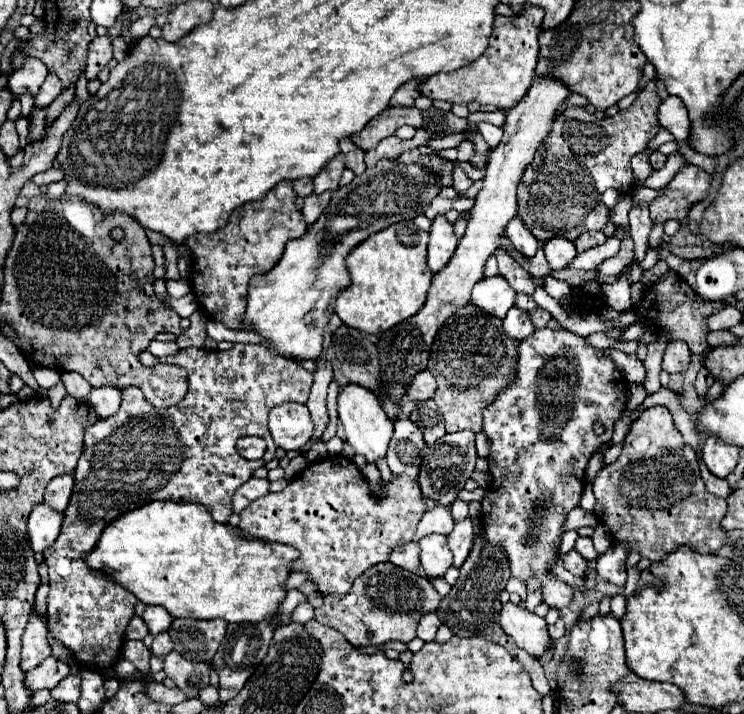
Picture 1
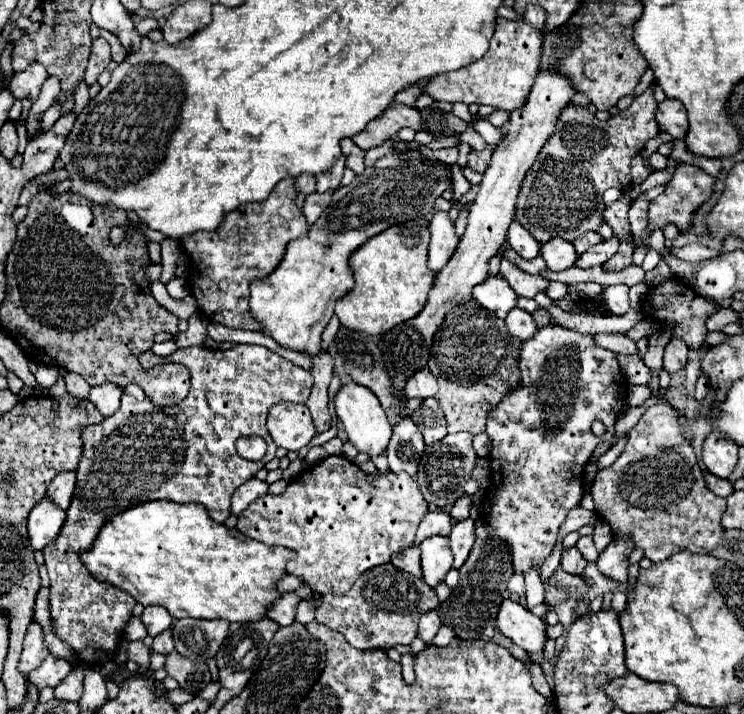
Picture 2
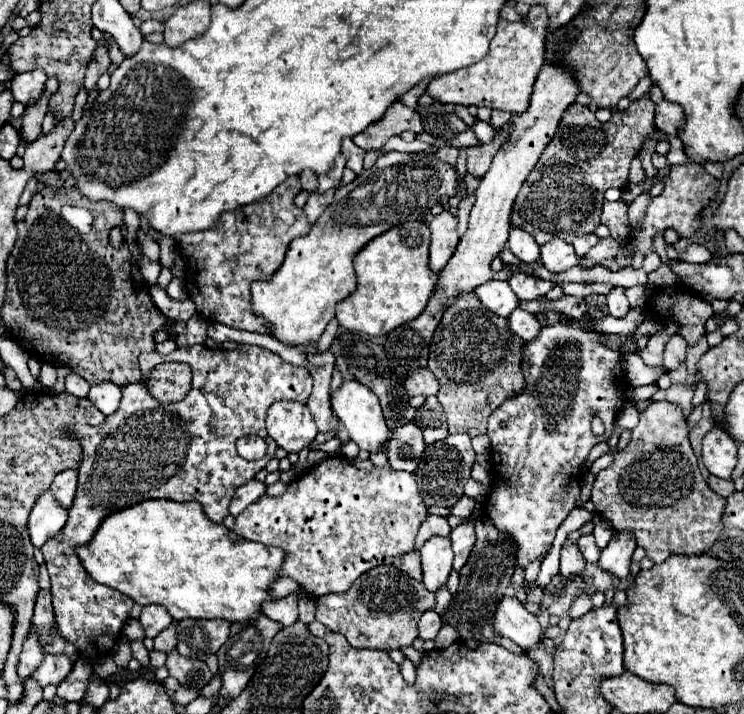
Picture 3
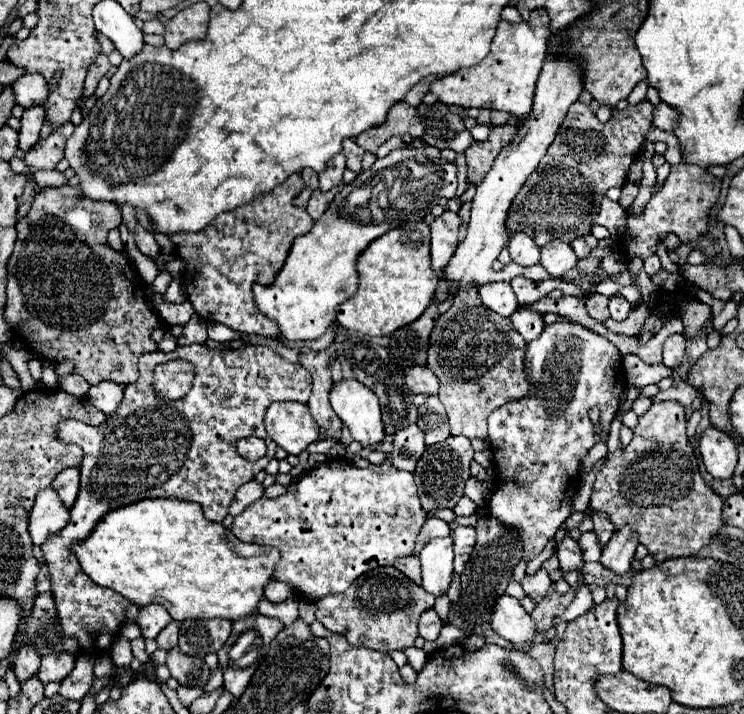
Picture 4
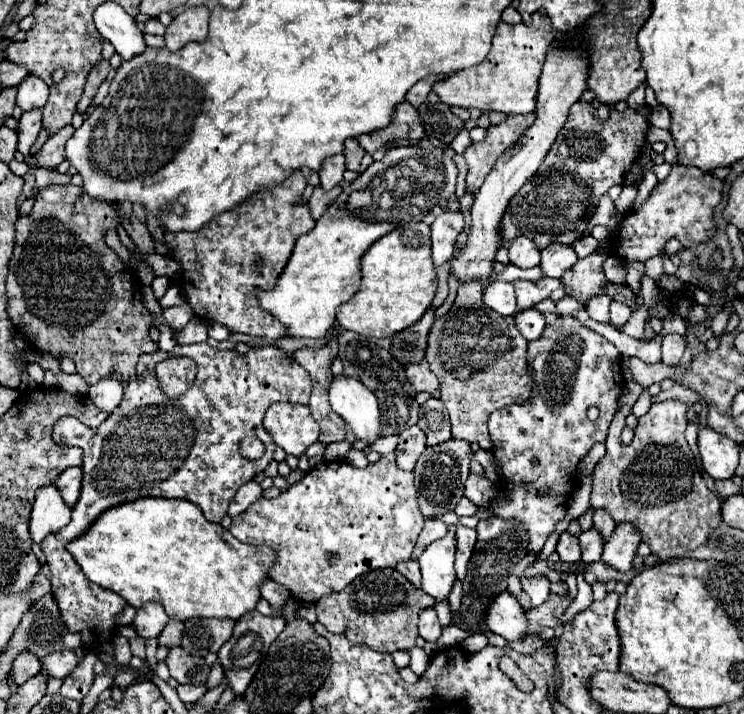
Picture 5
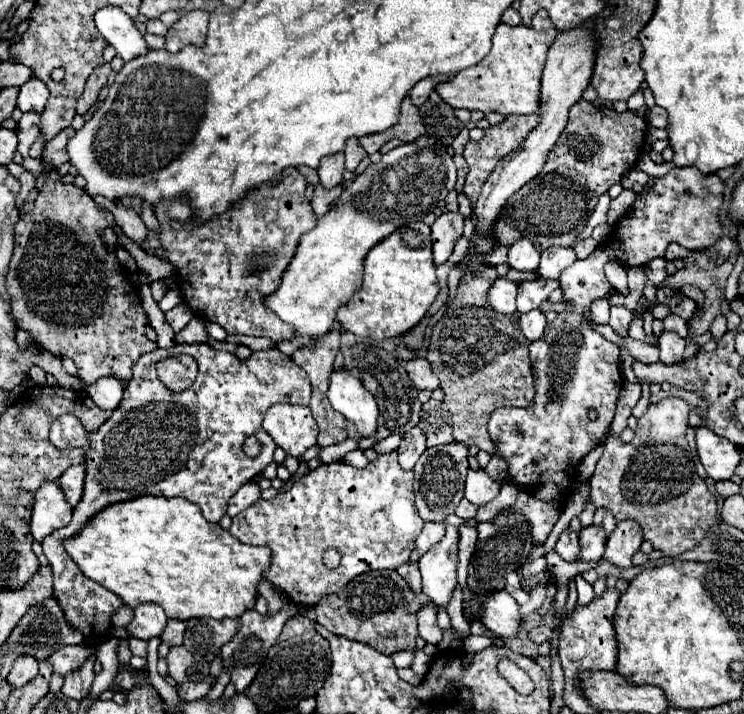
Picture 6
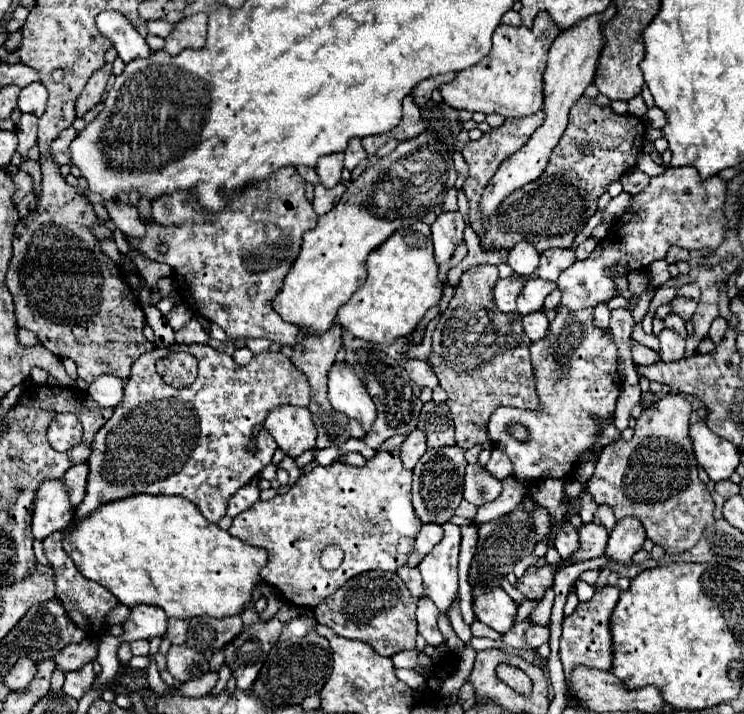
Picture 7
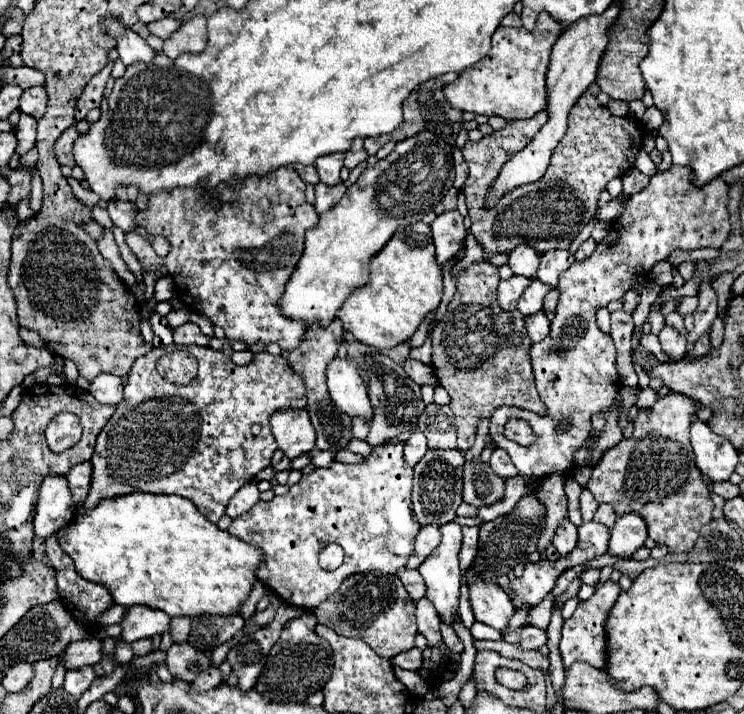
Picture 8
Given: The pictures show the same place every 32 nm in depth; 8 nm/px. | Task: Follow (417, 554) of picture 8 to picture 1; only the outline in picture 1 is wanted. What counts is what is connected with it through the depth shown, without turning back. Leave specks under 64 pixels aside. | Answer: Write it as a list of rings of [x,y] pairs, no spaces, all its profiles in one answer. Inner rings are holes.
[[[436,504],[432,510],[424,512],[424,516],[420,518],[418,530],[414,534],[414,540],[418,542],[422,536],[428,536],[432,532],[436,532],[436,534],[450,534],[452,528],[454,528],[454,520],[452,520],[450,506]]]

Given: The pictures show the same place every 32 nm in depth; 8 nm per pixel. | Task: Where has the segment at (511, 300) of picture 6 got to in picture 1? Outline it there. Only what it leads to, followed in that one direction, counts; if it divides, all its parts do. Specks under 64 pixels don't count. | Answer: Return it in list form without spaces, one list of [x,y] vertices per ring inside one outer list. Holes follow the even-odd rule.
[[[492,276],[476,282],[470,304],[476,304],[476,308],[496,318],[504,318],[508,308],[514,306],[514,296],[516,292],[512,292],[512,286],[502,276]]]

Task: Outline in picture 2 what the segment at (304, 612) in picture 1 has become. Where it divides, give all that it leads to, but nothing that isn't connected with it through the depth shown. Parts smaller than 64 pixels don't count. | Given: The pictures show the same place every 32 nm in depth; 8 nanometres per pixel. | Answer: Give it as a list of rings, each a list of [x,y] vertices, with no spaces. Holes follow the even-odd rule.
[[[302,600],[298,604],[298,610],[296,610],[296,620],[302,622],[302,624],[308,624],[314,620],[314,606],[310,600]]]

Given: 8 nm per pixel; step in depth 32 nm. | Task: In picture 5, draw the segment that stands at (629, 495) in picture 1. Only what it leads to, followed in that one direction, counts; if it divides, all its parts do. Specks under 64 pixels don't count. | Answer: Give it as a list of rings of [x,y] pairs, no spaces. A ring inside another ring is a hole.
[[[666,400],[660,404],[652,404],[652,408],[638,420],[638,426],[634,428],[634,440],[624,446],[622,442],[610,442],[610,434],[606,440],[606,456],[598,462],[594,470],[594,484],[592,484],[592,498],[590,506],[594,510],[602,508],[606,510],[616,524],[630,522],[638,528],[642,542],[646,542],[652,550],[652,554],[658,556],[658,562],[680,558],[702,544],[706,544],[710,532],[722,524],[720,506],[722,500],[708,490],[706,482],[702,480],[702,474],[696,466],[696,458],[686,442],[686,418],[688,406],[678,400]]]

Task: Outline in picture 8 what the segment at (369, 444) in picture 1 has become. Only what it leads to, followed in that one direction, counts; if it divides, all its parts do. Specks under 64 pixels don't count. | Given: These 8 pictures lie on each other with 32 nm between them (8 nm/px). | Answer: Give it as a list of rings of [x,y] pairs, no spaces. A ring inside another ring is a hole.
[[[334,358],[326,370],[328,392],[336,408],[346,412],[350,418],[362,416],[368,422],[374,418],[374,408],[368,398],[366,386],[356,370],[356,364],[350,360]]]

